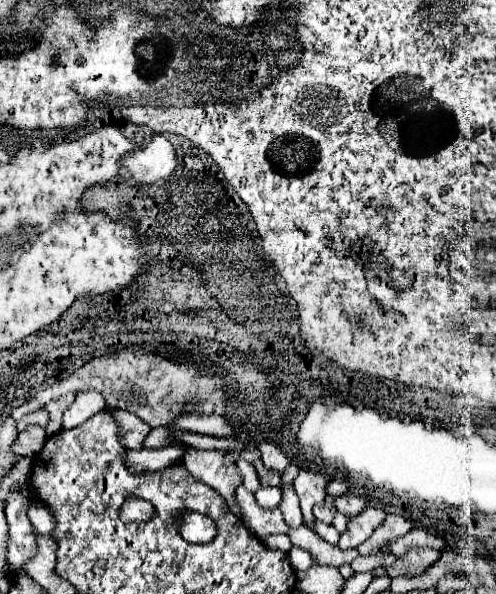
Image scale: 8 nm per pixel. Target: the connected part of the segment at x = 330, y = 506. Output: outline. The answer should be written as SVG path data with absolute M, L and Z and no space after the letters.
M328 496L328 498L324 500L324 504L314 506L314 516L316 516L316 520L320 520L320 522L324 522L324 524L332 524L334 512L336 512L336 508L334 508L334 498L332 498L332 496Z

